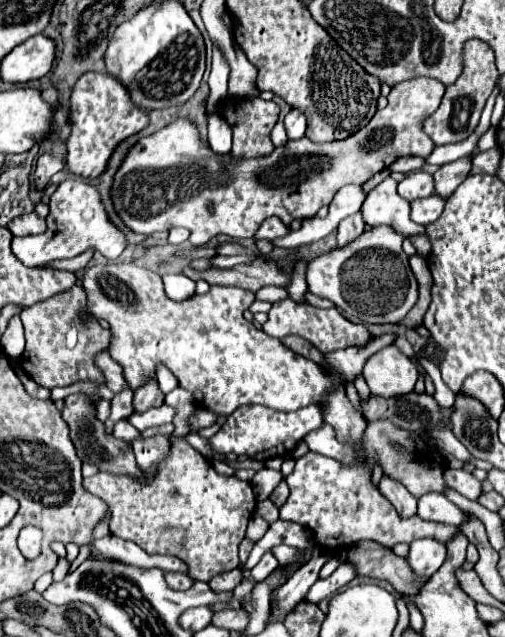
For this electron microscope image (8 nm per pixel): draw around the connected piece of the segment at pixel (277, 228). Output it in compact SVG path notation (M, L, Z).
M268 217L268 219L260 225L260 229L256 231L254 241L258 241L258 239L276 239L276 237L282 237L282 235L286 235L286 233L288 233L288 227L286 227L278 217Z

